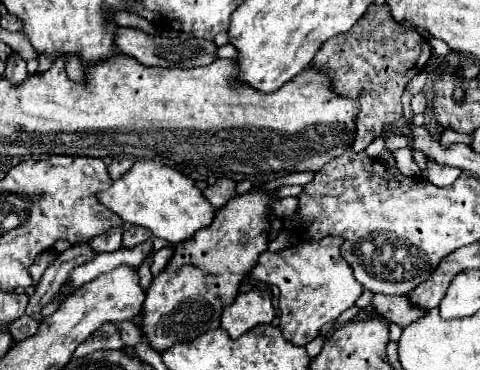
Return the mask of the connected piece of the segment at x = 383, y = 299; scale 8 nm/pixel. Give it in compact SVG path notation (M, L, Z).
M374 295L372 299L376 313L384 315L390 323L406 329L412 321L418 321L426 309L416 307L408 295Z

